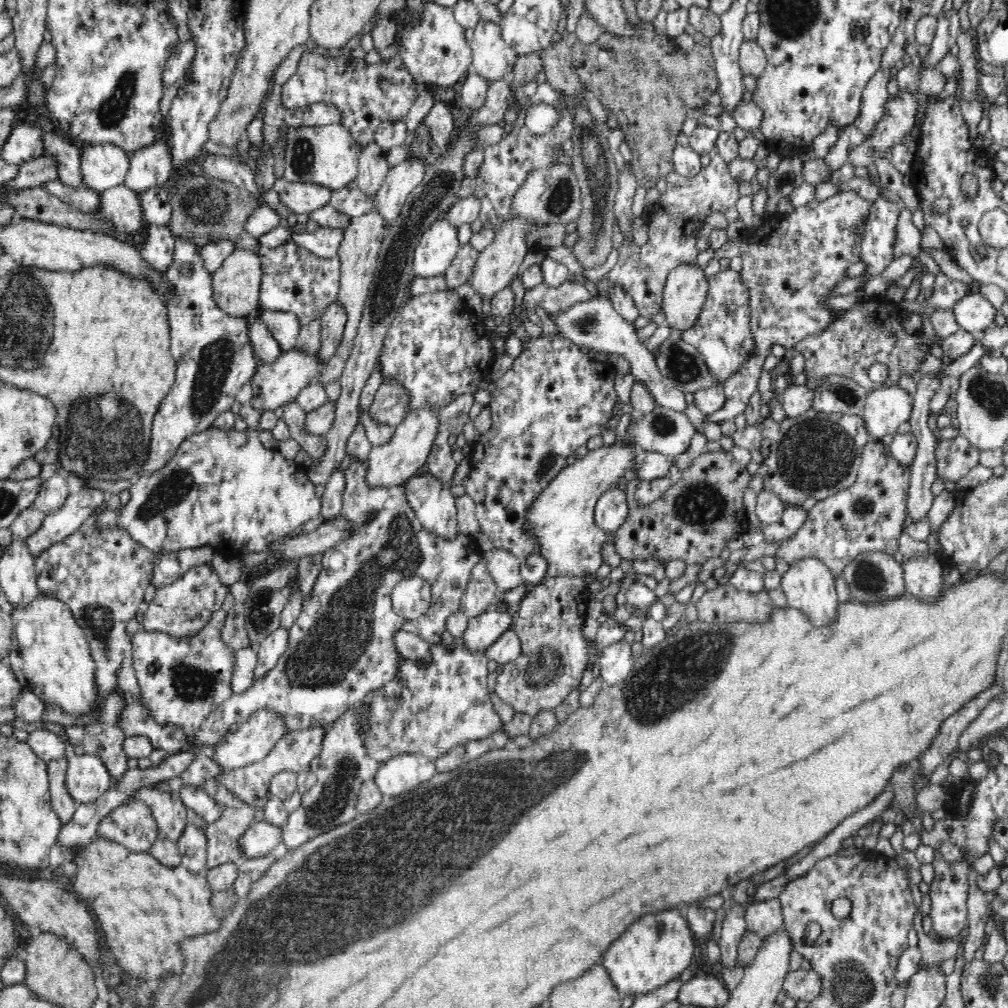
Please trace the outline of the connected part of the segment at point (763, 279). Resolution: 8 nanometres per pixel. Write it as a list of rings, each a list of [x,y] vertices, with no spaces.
[[[840,191],[825,200],[814,200],[804,206],[798,206],[790,214],[763,218],[762,225],[758,229],[743,230],[740,236],[744,237],[746,252],[744,256],[738,254],[742,257],[742,269],[739,273],[749,292],[750,326],[756,339],[756,356],[752,356],[740,372],[732,374],[724,382],[724,404],[716,412],[707,414],[706,422],[722,424],[725,420],[734,419],[738,414],[745,412],[750,396],[758,390],[763,362],[774,344],[780,344],[791,352],[806,335],[819,333],[840,316],[840,313],[828,309],[829,293],[836,284],[846,280],[848,267],[860,261],[861,243],[851,228],[865,217],[869,212],[869,206],[870,203],[860,198],[854,191]]]

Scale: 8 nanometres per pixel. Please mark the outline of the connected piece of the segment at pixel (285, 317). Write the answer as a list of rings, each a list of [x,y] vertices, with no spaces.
[[[260,308],[257,316],[261,318],[267,329],[280,342],[282,349],[288,351],[293,348],[293,344],[298,340],[301,329],[298,316],[292,312],[282,312],[276,309]]]

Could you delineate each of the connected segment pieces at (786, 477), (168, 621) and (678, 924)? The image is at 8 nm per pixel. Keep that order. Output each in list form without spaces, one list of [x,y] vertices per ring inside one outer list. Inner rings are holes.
[[[812,407],[800,416],[786,416],[780,422],[768,416],[757,427],[762,433],[758,449],[763,464],[768,466],[763,476],[764,490],[776,493],[787,506],[802,505],[808,498],[818,502],[852,486],[864,446],[874,440],[864,414],[825,413]]]
[[[208,563],[193,567],[172,583],[163,583],[157,589],[156,596],[149,604],[144,616],[141,617],[141,628],[158,630],[178,639],[198,637],[204,626],[210,622],[212,614],[218,612],[224,604],[224,598],[231,592],[218,576],[218,572]]]
[[[676,910],[662,912],[658,916],[644,916],[640,924],[634,924],[628,934],[620,936],[608,952],[604,952],[602,965],[610,981],[616,987],[620,999],[624,996],[647,996],[681,978],[694,960],[694,937],[687,919]]]

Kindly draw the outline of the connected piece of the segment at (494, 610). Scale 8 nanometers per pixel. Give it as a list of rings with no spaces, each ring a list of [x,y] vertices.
[[[502,602],[488,608],[484,614],[468,619],[468,625],[460,642],[469,652],[485,651],[506,630],[513,627],[512,616]]]

